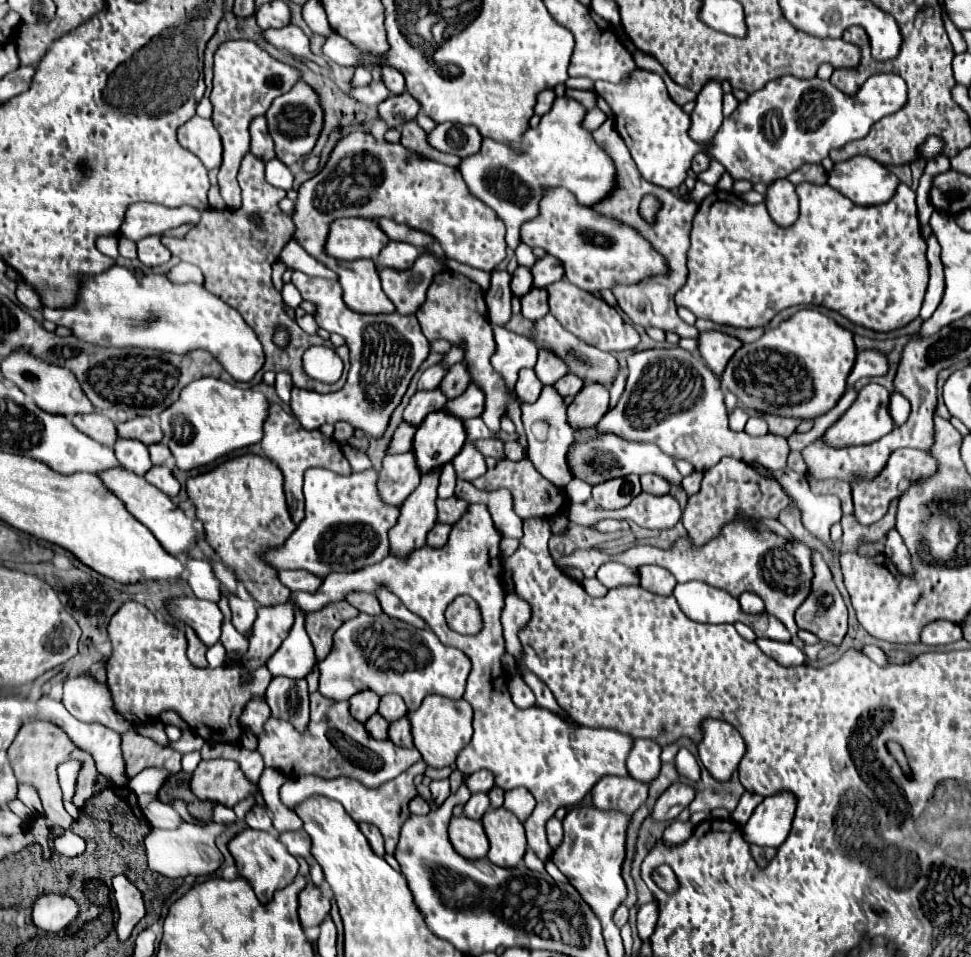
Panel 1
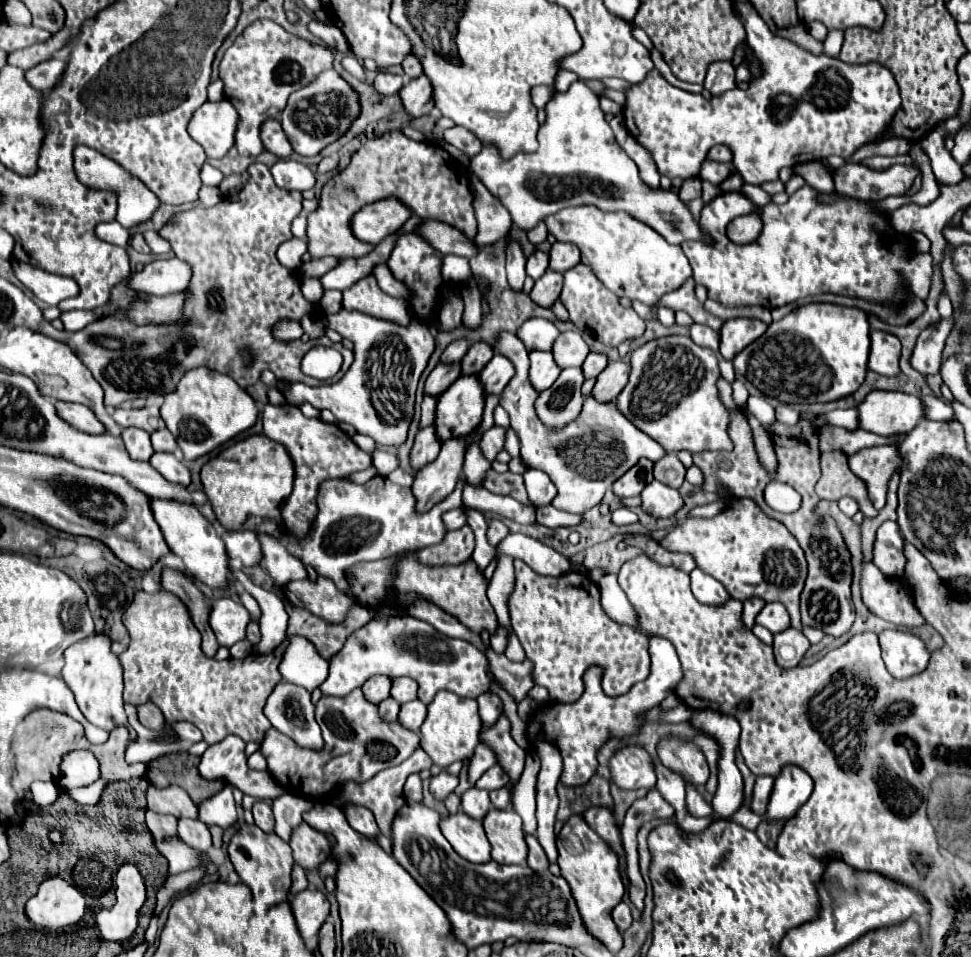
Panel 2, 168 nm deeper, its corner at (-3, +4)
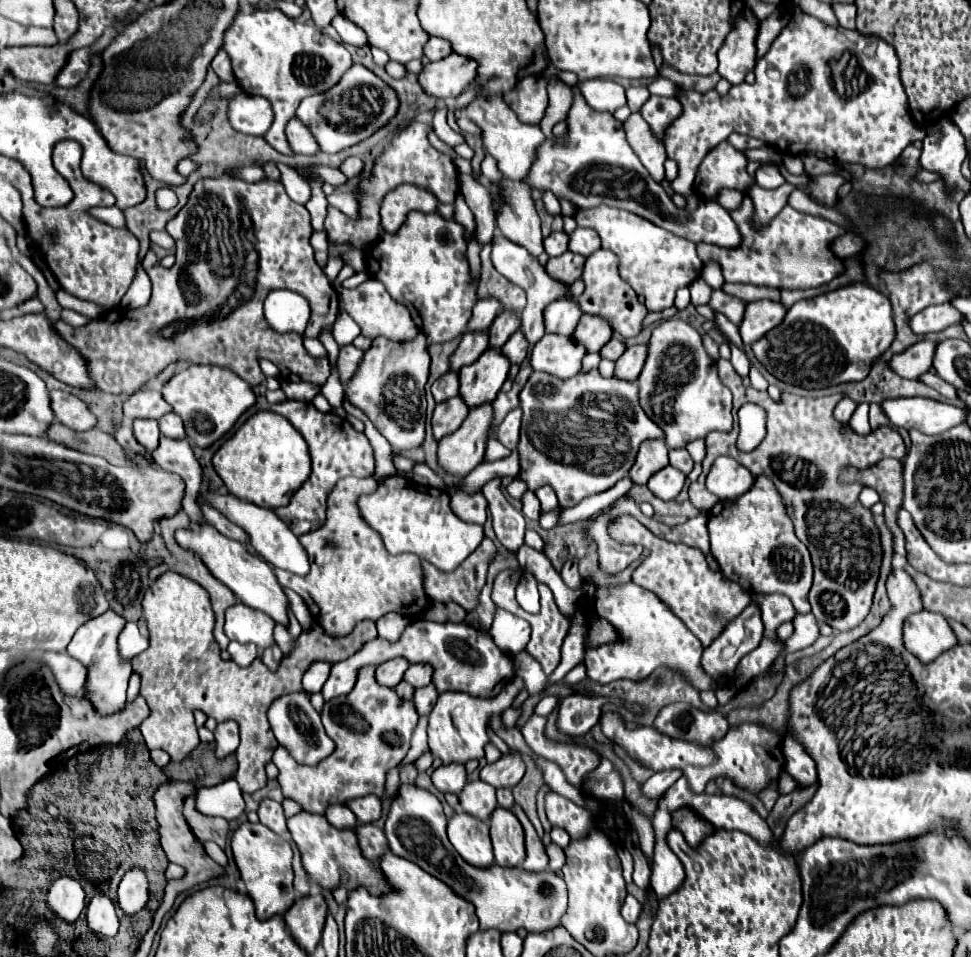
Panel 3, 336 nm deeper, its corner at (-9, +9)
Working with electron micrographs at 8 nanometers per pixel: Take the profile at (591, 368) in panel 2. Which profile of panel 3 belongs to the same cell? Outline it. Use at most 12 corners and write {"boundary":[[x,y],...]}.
{"boundary":[[611,338],[601,348],[601,358],[617,360],[625,352],[621,340]]}

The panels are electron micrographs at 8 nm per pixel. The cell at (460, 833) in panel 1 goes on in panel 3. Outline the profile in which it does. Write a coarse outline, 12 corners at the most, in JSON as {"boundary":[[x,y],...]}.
{"boundary":[[455,812],[447,834],[473,866],[495,862],[489,828],[467,812]]}

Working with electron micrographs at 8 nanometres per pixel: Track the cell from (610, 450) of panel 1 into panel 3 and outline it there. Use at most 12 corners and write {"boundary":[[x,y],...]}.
{"boundary":[[533,372],[519,476],[561,508],[663,438],[637,384]]}

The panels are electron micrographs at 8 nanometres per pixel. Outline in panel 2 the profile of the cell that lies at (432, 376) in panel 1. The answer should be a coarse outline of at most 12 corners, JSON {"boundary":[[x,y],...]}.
{"boundary":[[469,339],[453,341],[441,361],[461,361],[469,349]]}

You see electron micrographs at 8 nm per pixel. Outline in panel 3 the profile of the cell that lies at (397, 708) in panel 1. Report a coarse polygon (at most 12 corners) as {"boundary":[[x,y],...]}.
{"boundary":[[411,664],[403,676],[413,688],[431,682],[429,664]]}

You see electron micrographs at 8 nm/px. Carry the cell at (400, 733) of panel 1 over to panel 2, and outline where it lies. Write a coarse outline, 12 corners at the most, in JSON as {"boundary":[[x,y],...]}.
{"boundary":[[419,699],[401,705],[399,721],[419,733],[427,705]]}

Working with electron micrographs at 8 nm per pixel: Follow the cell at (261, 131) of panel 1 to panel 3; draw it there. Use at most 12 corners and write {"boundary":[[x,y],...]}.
{"boundary":[[297,118],[285,128],[295,154],[313,156],[319,150],[309,130]]}

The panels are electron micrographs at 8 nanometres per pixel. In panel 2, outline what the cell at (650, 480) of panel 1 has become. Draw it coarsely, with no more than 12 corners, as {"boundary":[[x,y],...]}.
{"boundary":[[675,453],[655,463],[657,481],[679,489],[685,467]]}

